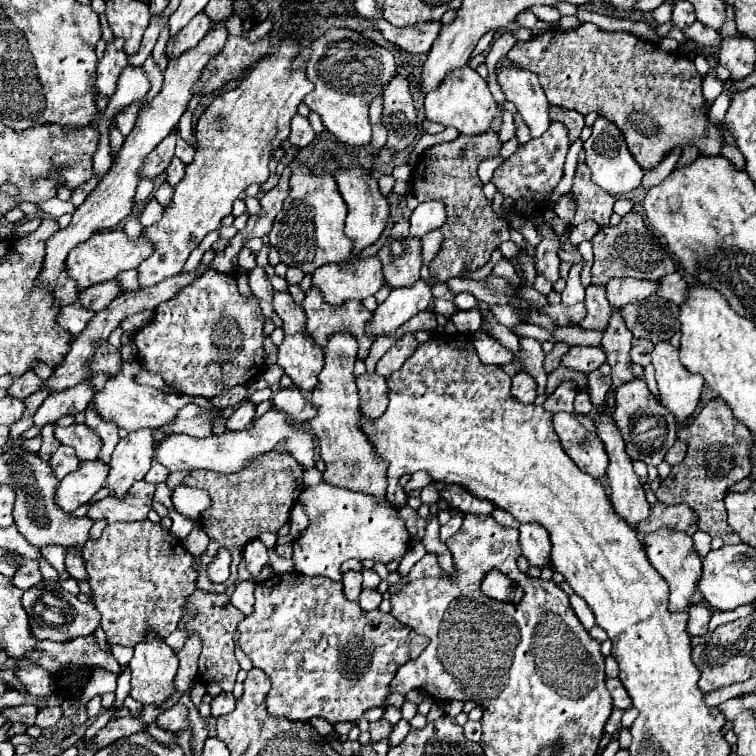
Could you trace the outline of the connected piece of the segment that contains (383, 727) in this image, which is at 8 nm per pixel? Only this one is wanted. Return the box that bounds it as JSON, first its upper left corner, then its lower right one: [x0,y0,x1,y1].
[369,718,393,742]

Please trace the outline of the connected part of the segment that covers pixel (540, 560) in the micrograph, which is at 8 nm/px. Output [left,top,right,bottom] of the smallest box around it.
[521,524,551,568]

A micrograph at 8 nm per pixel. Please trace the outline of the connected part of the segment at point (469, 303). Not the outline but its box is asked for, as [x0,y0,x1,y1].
[453,292,477,310]

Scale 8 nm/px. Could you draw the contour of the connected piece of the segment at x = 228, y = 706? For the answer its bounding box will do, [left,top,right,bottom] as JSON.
[211,692,235,716]

